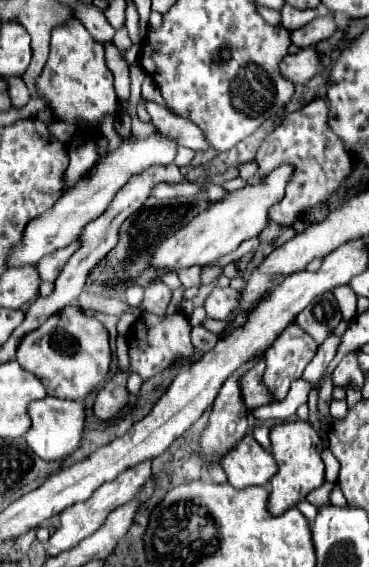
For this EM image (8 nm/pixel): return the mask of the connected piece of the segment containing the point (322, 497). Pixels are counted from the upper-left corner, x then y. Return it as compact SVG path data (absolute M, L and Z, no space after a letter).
M324 483L322 487L314 489L310 495L308 495L308 501L310 503L330 503L330 491L334 489L332 483Z

